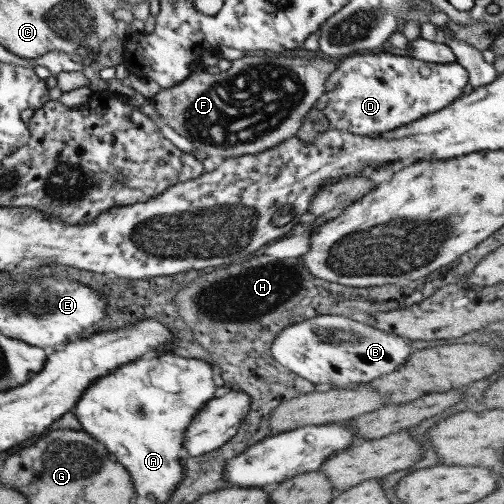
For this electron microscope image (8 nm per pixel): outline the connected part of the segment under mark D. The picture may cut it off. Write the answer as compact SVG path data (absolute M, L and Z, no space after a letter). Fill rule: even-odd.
M362 52L337 62L335 72L325 80L325 92L317 101L325 99L321 112L332 129L367 136L414 123L419 117L445 108L463 94L467 82L467 71L455 60L435 64L405 55Z

